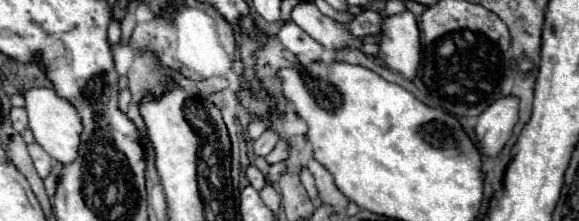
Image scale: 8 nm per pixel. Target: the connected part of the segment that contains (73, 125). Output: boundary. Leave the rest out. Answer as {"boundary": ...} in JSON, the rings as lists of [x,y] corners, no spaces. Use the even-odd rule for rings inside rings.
{"boundary":[[[32,88],[24,92],[26,98],[26,112],[30,118],[30,130],[34,132],[36,142],[58,162],[70,164],[78,158],[78,146],[80,146],[80,134],[82,134],[82,120],[76,108],[66,100],[60,98],[52,88]]]}

